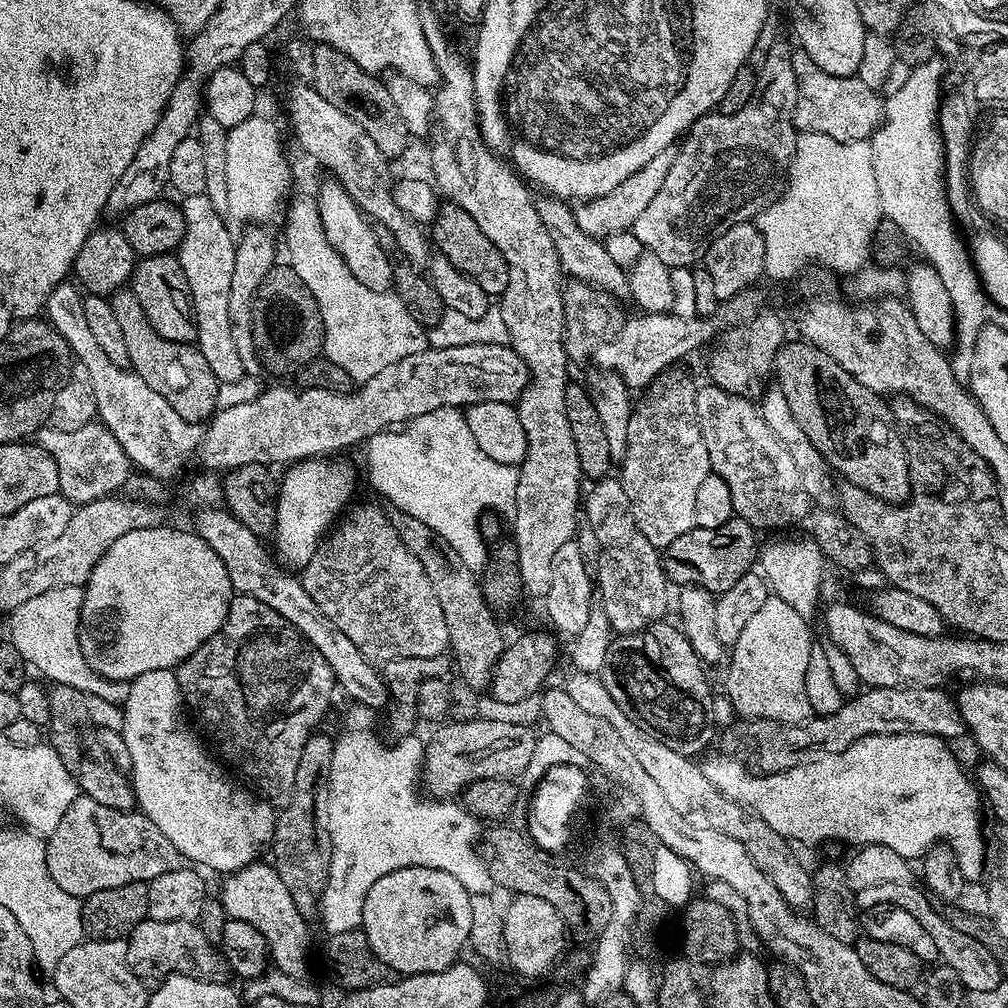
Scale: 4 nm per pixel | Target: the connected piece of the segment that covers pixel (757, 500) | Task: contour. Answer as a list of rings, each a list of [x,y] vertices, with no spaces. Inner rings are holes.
[[[708,382],[705,384],[704,396],[702,392],[702,399],[696,405],[696,413],[700,419],[700,429],[702,430],[702,434],[705,438],[710,438],[708,453],[712,459],[712,472],[724,479],[726,486],[729,487],[730,498],[733,499],[733,513],[735,513],[739,519],[746,521],[747,524],[752,525],[752,527],[757,530],[763,530],[763,528],[788,528],[791,524],[798,523],[799,520],[800,523],[807,521],[810,511],[810,501],[805,490],[802,488],[802,478],[799,477],[798,469],[794,466],[794,459],[790,458],[790,453],[786,450],[786,446],[784,446],[782,442],[774,436],[773,430],[770,430],[766,422],[763,420],[759,407],[751,404],[753,402],[751,399],[741,398],[733,393],[727,392],[726,390],[722,390],[714,383]]]

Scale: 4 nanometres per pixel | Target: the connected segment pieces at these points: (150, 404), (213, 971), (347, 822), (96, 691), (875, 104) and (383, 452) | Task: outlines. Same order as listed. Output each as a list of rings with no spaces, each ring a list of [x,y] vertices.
[[[65,282],[57,286],[48,296],[46,319],[70,346],[73,357],[90,373],[90,382],[94,385],[94,402],[99,423],[108,429],[114,438],[126,450],[128,459],[141,473],[157,478],[169,478],[188,459],[197,455],[200,441],[204,438],[204,428],[200,424],[191,424],[162,398],[142,378],[127,367],[119,368],[106,358],[105,351],[98,346],[90,326],[86,323],[84,296],[75,283]]]
[[[147,919],[138,922],[138,926],[134,926],[126,939],[128,965],[132,973],[142,981],[156,982],[162,974],[175,974],[209,980],[215,984],[225,983],[223,952],[208,941],[206,934],[202,934],[202,930],[194,922],[158,922]]]
[[[352,706],[352,709],[344,716],[344,733],[339,737],[335,737],[332,745],[332,757],[330,758],[330,770],[326,781],[326,789],[328,788],[328,797],[322,800],[322,820],[328,823],[328,839],[332,843],[332,861],[329,866],[328,881],[325,884],[325,890],[321,894],[320,905],[318,909],[318,917],[324,923],[325,933],[345,932],[346,930],[354,930],[360,928],[362,922],[362,906],[366,902],[366,894],[370,890],[370,886],[374,886],[374,882],[378,882],[378,878],[386,878],[386,874],[390,874],[394,870],[402,870],[403,868],[433,868],[434,870],[446,870],[446,874],[457,874],[458,866],[456,866],[456,848],[468,848],[472,843],[479,841],[482,836],[481,821],[475,820],[466,809],[456,802],[445,802],[440,798],[425,799],[425,804],[420,801],[421,793],[418,791],[418,781],[422,776],[422,765],[424,762],[425,741],[421,741],[416,734],[401,735],[396,741],[387,748],[382,741],[376,737],[376,732],[372,729],[373,709],[363,706]]]
[[[64,586],[39,594],[9,613],[11,644],[15,646],[29,667],[41,672],[54,684],[66,685],[107,702],[122,706],[128,698],[130,682],[106,679],[86,662],[81,652],[80,616],[84,590],[81,586]]]
[[[802,50],[793,51],[792,61],[794,62],[794,78],[798,82],[798,102],[794,106],[792,119],[792,125],[795,126],[797,133],[817,132],[826,134],[838,142],[854,142],[868,140],[879,130],[880,124],[884,121],[884,100],[877,89],[866,86],[866,82],[862,82],[859,75],[826,74],[826,70],[822,70],[822,66],[818,66],[814,58],[810,58],[810,54]]]
[[[439,408],[430,414],[422,414],[408,421],[396,434],[396,437],[388,434],[381,440],[373,438],[367,441],[369,482],[378,491],[384,492],[392,508],[409,512],[418,518],[418,522],[426,522],[434,534],[446,538],[446,542],[454,546],[458,558],[462,558],[472,572],[483,573],[490,559],[490,548],[484,545],[484,536],[480,533],[480,512],[493,508],[504,518],[511,517],[516,510],[519,467],[494,462],[494,458],[482,454],[478,442],[474,442],[474,434],[470,434],[467,415],[458,408]]]

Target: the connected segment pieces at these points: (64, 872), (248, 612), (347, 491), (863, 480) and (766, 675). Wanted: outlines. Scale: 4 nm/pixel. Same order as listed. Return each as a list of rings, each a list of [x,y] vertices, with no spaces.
[[[83,794],[77,795],[76,801],[62,814],[58,826],[46,837],[44,849],[50,878],[54,878],[66,894],[81,898],[98,890],[110,890],[110,886],[126,886],[126,882],[147,882],[158,878],[158,874],[170,874],[170,870],[182,866],[182,857],[174,848],[174,842],[170,842],[170,838],[166,838],[143,812],[110,810],[110,806],[102,806],[102,802],[94,802],[94,798]]]
[[[236,594],[228,603],[228,613],[224,619],[224,624],[208,641],[202,646],[198,646],[198,650],[194,650],[194,654],[190,654],[190,658],[186,658],[180,663],[175,669],[175,673],[180,692],[184,695],[185,705],[190,709],[191,715],[193,712],[200,719],[200,724],[204,727],[205,732],[203,735],[209,741],[212,739],[216,743],[217,749],[215,748],[215,751],[222,757],[223,763],[225,765],[233,764],[246,779],[252,780],[253,785],[251,784],[251,787],[273,808],[277,810],[284,808],[286,802],[290,802],[290,794],[294,790],[294,774],[298,774],[298,762],[302,758],[302,746],[306,746],[306,742],[312,737],[313,732],[317,731],[319,724],[316,723],[323,718],[324,711],[327,710],[328,703],[332,700],[332,688],[337,687],[336,677],[332,675],[326,658],[322,658],[322,654],[318,654],[318,650],[314,650],[310,641],[298,630],[294,630],[294,626],[290,626],[290,622],[286,622],[286,618],[282,618],[282,614],[270,610],[270,606],[258,602],[258,598]]]
[[[344,458],[301,460],[291,465],[285,471],[288,473],[285,474],[284,480],[282,476],[279,481],[274,552],[289,564],[289,569],[303,569],[304,565],[310,562],[310,558],[314,558],[321,540],[337,523],[341,513],[349,507],[348,499],[356,488],[356,468],[340,459]]]
[[[803,338],[795,339],[789,339],[776,351],[774,380],[785,394],[790,411],[798,420],[803,433],[810,438],[833,473],[844,475],[843,479],[847,483],[866,490],[874,498],[884,500],[887,504],[905,503],[912,495],[912,483],[908,480],[908,445],[892,415],[889,401],[879,392],[872,392],[862,386],[862,382],[846,374],[846,370],[842,370],[842,366],[838,366],[838,362],[834,362],[834,358],[826,354],[826,350]]]
[[[775,598],[767,600],[762,610],[758,610],[758,614],[746,622],[746,630],[742,630],[738,642],[731,645],[732,661],[728,664],[727,699],[741,717],[776,720],[778,723],[792,725],[809,719],[810,709],[804,683],[808,681],[808,663],[814,644],[808,627],[809,621],[802,619],[786,602]]]

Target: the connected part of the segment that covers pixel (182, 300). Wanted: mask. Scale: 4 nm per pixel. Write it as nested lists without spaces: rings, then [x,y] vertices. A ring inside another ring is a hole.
[[[179,255],[146,256],[136,261],[132,272],[130,290],[138,298],[146,314],[146,322],[158,330],[162,338],[179,344],[196,344],[196,315],[192,312],[192,295],[186,274],[180,265]]]

